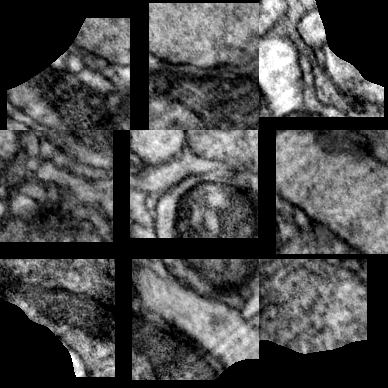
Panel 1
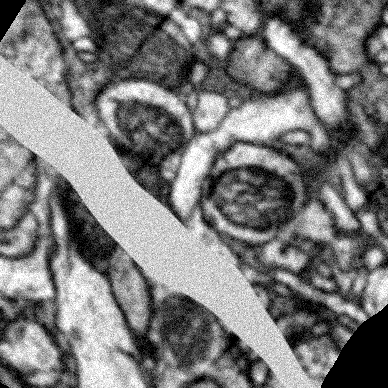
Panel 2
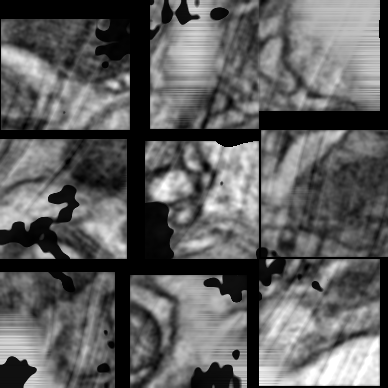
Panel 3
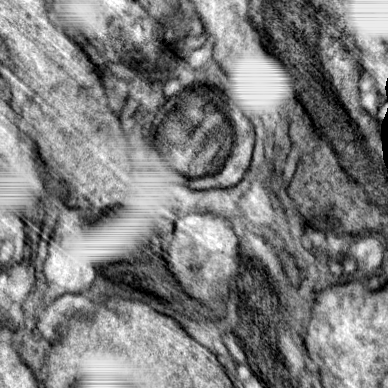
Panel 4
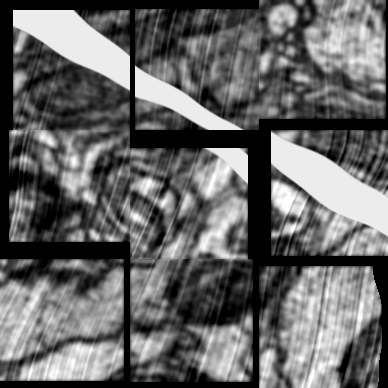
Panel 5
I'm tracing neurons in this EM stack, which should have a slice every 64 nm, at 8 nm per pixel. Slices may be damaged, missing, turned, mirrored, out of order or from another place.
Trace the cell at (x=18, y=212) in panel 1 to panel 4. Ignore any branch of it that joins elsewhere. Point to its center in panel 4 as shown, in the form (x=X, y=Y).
(x=334, y=244)

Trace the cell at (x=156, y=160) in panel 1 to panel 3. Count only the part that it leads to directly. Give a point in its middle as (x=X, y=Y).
(x=6, y=81)

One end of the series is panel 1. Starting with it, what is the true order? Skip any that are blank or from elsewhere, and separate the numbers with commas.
1, 4, 5, 3, 2

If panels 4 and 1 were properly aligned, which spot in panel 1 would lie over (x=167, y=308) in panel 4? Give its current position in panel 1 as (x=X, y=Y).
(x=181, y=71)

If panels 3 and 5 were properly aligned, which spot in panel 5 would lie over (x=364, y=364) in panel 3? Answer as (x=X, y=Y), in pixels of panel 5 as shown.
(x=77, y=369)

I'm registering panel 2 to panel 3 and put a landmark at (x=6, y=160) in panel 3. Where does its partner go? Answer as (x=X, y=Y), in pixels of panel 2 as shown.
(x=155, y=308)

